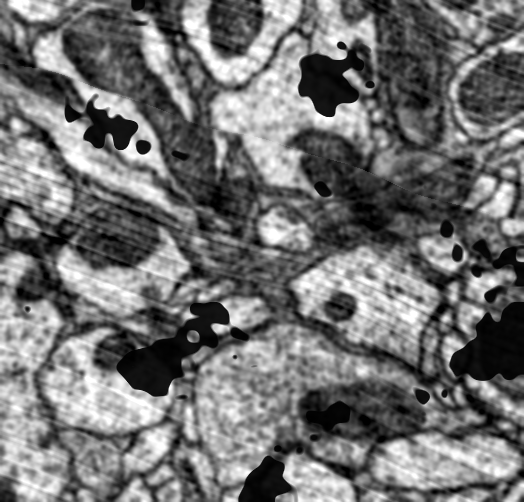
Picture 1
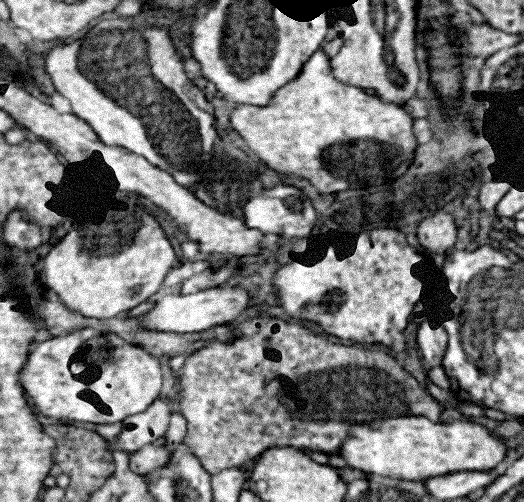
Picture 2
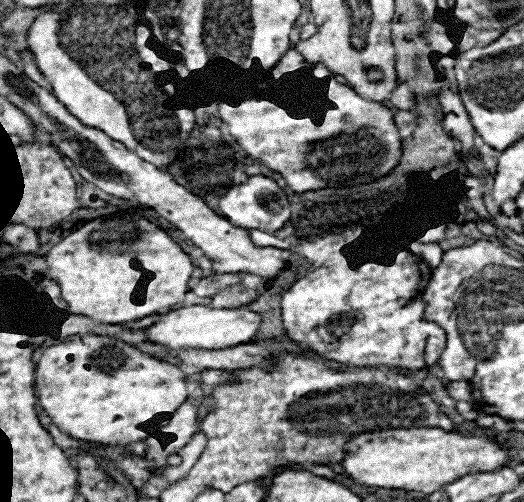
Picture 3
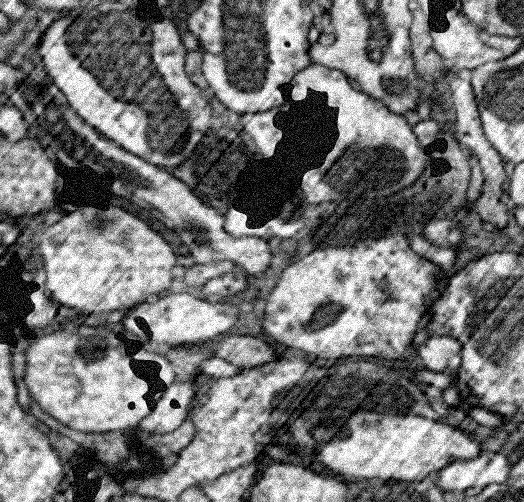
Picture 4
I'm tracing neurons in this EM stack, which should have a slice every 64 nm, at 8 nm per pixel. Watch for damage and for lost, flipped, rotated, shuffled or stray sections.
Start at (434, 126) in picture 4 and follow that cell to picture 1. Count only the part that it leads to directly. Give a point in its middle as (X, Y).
(380, 134)

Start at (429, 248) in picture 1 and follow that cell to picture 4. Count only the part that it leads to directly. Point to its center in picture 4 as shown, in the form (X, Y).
(444, 233)

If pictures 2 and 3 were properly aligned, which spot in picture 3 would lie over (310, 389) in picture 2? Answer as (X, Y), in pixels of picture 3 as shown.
(317, 409)

